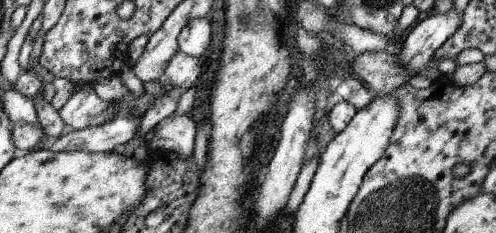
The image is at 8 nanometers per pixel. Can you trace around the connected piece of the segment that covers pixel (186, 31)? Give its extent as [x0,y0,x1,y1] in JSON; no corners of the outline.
[178,17,212,57]

